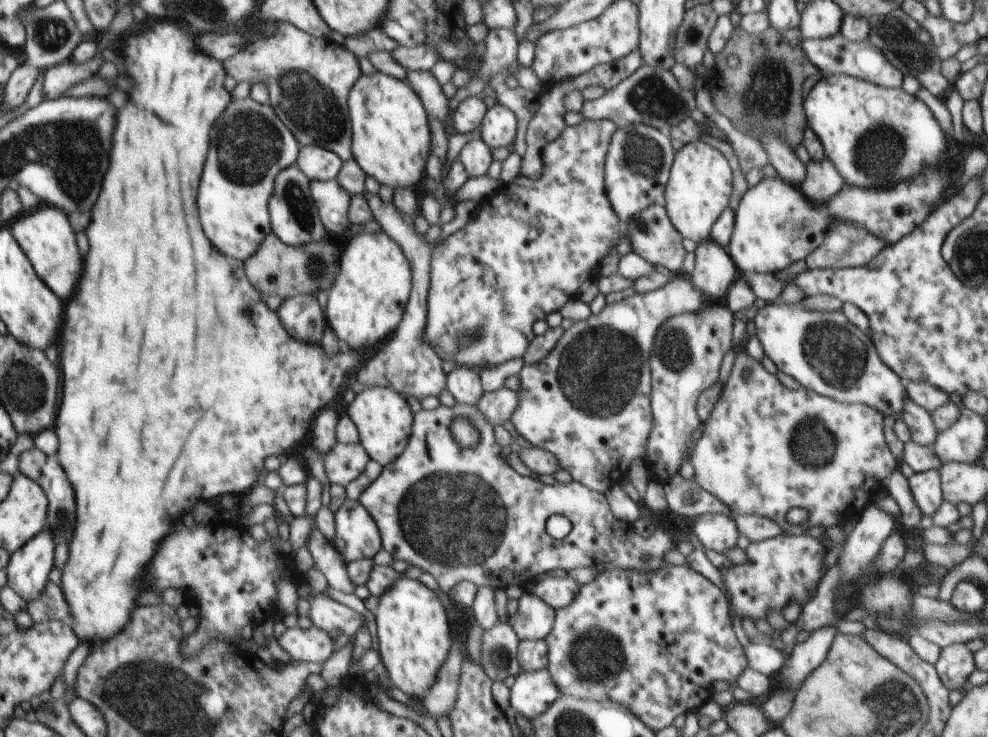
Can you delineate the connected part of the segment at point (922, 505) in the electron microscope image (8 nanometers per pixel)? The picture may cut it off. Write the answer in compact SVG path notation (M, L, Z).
M939 468L915 473L909 483L920 512L932 517L943 501Z

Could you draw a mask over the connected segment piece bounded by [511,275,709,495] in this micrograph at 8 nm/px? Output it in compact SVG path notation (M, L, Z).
M673 275L673 277L669 278L669 281L664 287L647 293L636 293L621 301L607 304L597 315L592 314L586 320L575 321L568 330L563 331L560 340L543 361L530 366L526 364L522 367L522 370L520 370L518 374L521 382L520 388L518 389L519 403L511 418L516 432L528 440L534 447L552 453L554 458L561 464L561 468L570 472L574 481L578 481L580 484L586 486L586 488L604 495L606 490L612 485L620 484L625 479L630 465L632 465L635 460L645 459L647 456L647 442L654 424L651 409L651 366L649 356L652 352L657 330L663 325L663 322L668 320L671 316L698 311L708 302L709 299L707 296L702 293L700 289L697 289L690 280L681 275Z

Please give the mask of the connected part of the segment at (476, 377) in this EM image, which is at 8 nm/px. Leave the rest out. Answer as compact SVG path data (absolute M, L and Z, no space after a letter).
M455 366L447 374L447 389L458 403L476 406L484 394L479 369Z

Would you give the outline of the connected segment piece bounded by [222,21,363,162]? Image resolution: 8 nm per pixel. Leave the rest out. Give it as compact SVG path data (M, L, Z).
M279 22L277 31L275 34L267 39L261 38L256 40L256 42L252 42L248 44L248 46L244 47L238 54L234 56L223 58L223 64L225 66L225 70L234 80L236 80L237 84L248 81L252 85L256 83L260 83L267 86L269 92L269 106L275 110L276 116L284 122L284 126L288 126L288 130L292 131L292 134L296 137L296 140L301 144L301 146L306 145L320 145L328 150L335 152L344 162L350 161L353 158L353 154L351 151L351 142L352 142L352 127L351 122L349 120L349 106L348 106L348 97L349 92L352 90L353 84L362 76L362 71L360 71L360 63L358 63L357 56L354 55L351 51L348 51L346 47L339 45L337 42L330 40L327 37L315 37L299 28L296 28L293 24L287 22Z

